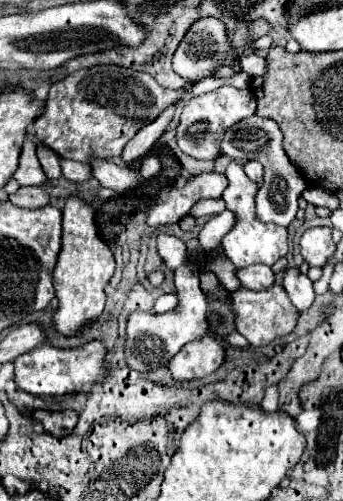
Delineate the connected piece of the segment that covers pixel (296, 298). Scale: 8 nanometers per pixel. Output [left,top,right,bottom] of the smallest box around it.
[283,266,315,310]

